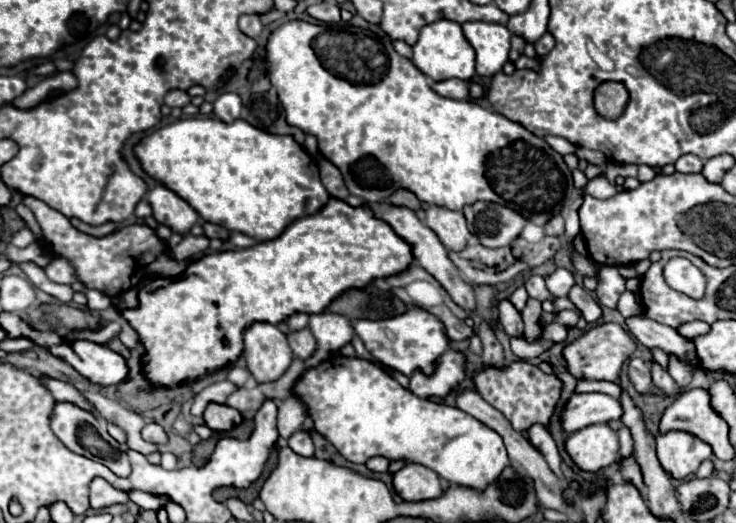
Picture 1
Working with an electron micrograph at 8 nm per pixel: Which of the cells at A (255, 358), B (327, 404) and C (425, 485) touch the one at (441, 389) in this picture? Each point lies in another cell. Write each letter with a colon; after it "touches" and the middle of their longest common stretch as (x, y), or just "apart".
A: apart
B: touches (417, 396)
C: apart

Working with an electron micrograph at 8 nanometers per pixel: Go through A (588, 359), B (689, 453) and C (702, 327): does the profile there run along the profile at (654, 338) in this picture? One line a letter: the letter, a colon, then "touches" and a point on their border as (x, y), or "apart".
A: touches (632, 337)
B: apart
C: touches (683, 334)

